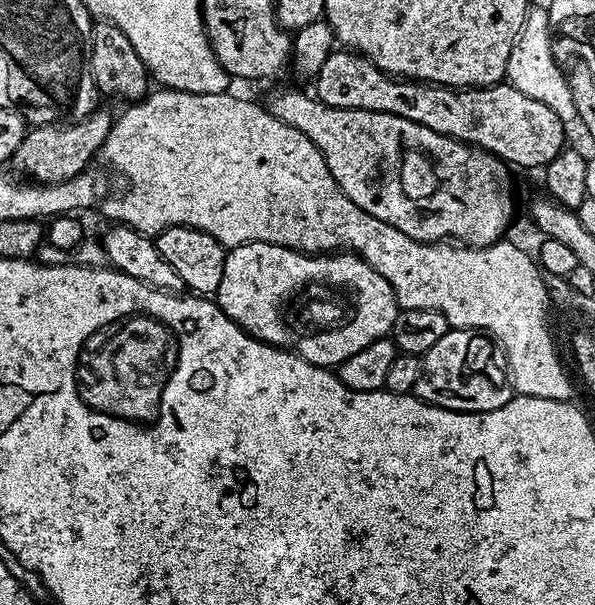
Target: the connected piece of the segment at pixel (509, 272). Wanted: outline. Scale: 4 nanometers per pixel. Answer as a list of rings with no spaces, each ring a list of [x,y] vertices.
[[[158,87],[150,91],[144,100],[139,100],[128,105],[129,108],[120,117],[114,119],[111,130],[103,142],[99,156],[105,159],[129,185],[125,188],[122,196],[110,194],[105,197],[100,205],[99,212],[109,219],[109,222],[125,224],[129,228],[134,228],[143,233],[144,236],[156,237],[163,230],[171,226],[191,226],[195,230],[203,230],[211,234],[227,250],[232,250],[241,244],[251,242],[267,242],[275,246],[293,248],[297,252],[308,252],[310,254],[337,254],[342,250],[352,252],[355,256],[362,256],[366,262],[391,286],[397,295],[397,302],[401,308],[422,308],[423,310],[439,310],[443,318],[447,318],[450,328],[476,328],[479,332],[484,332],[493,337],[500,347],[505,350],[505,357],[509,363],[509,379],[513,381],[514,393],[522,396],[534,396],[535,398],[551,398],[552,400],[568,401],[573,392],[569,385],[569,376],[565,373],[565,368],[561,365],[561,360],[557,357],[557,348],[553,345],[553,336],[549,333],[549,314],[551,315],[551,305],[547,290],[544,288],[544,278],[542,271],[534,257],[529,256],[517,244],[512,244],[509,238],[502,238],[496,244],[488,244],[486,248],[470,248],[462,246],[456,242],[426,242],[424,240],[412,240],[403,234],[403,230],[395,230],[387,222],[379,222],[371,214],[367,214],[331,178],[331,170],[327,170],[327,162],[323,162],[323,154],[311,142],[311,138],[304,136],[299,130],[295,130],[289,124],[284,124],[279,118],[275,118],[264,107],[252,104],[249,100],[240,100],[233,96],[232,91],[220,92],[219,94],[187,94],[183,90],[174,88]]]

